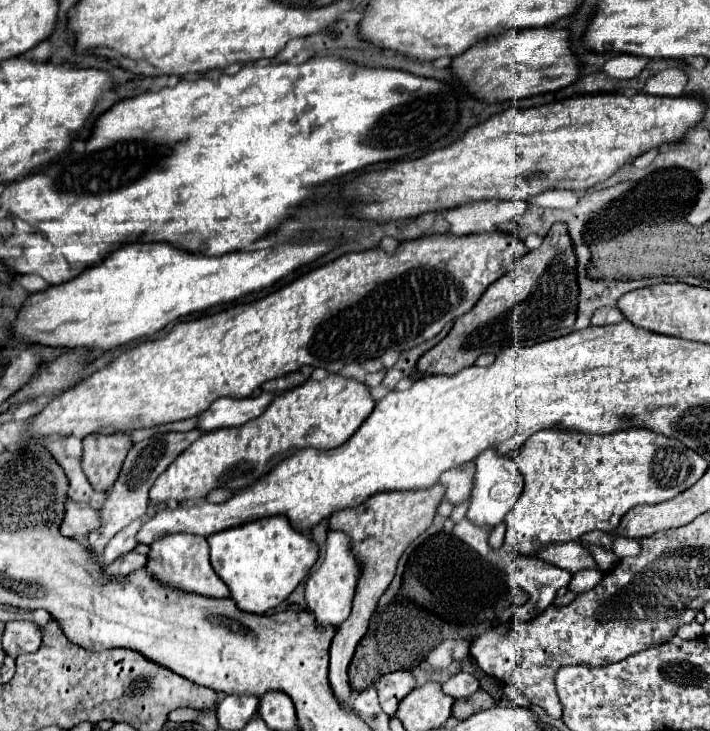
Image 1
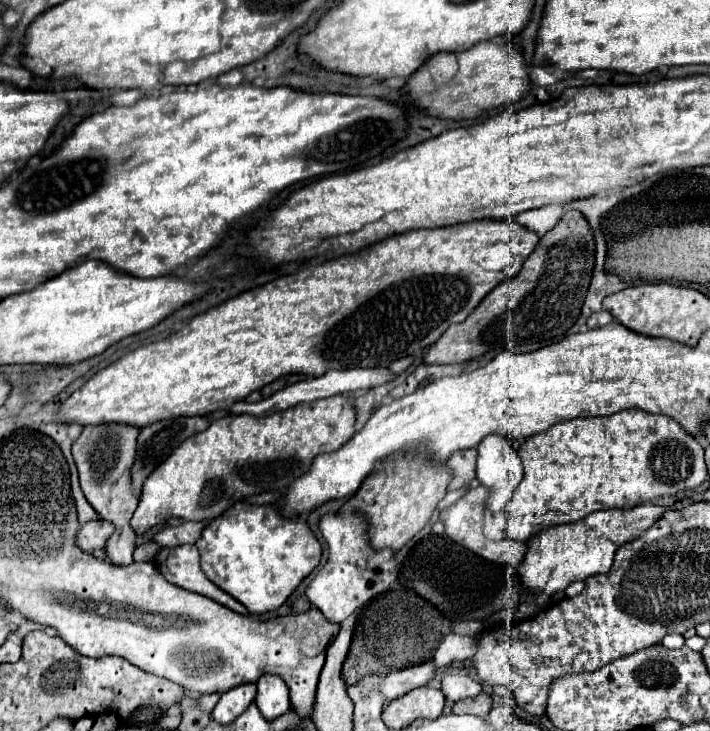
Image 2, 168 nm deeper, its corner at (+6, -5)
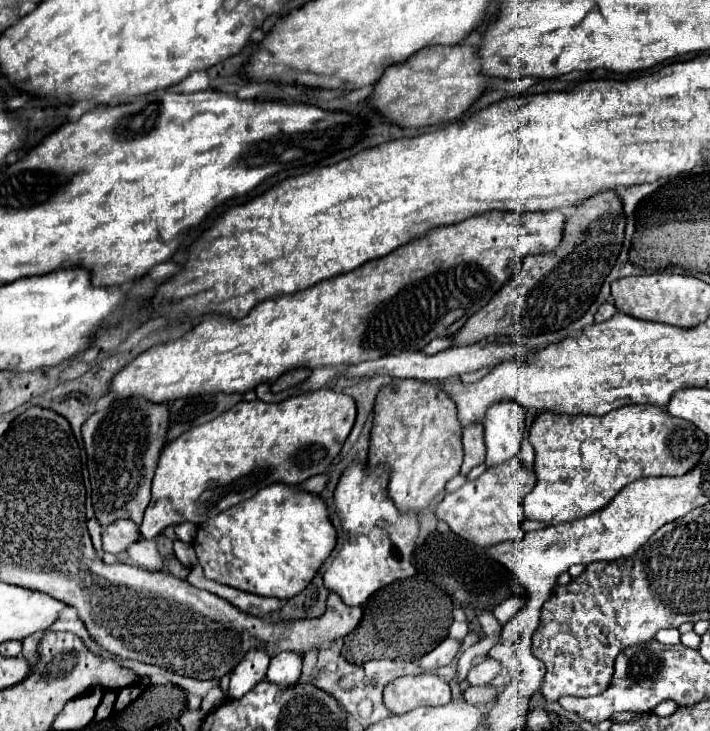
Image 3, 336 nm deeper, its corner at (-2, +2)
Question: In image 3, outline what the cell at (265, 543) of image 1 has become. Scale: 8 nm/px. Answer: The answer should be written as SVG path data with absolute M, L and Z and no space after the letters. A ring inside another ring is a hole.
M268 485L266 489L260 489L252 499L246 499L202 523L194 539L198 563L202 565L208 579L246 593L276 599L292 599L294 595L298 595L312 581L320 565L328 559L334 545L336 529L328 519L324 501L318 495L300 491L292 485Z

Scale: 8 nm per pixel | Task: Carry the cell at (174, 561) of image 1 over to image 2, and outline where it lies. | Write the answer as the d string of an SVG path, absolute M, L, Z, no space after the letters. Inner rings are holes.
M184 544L176 548L162 548L156 554L154 566L162 572L162 576L172 582L174 586L180 586L184 590L208 596L222 606L238 612L238 614L248 614L248 610L234 600L230 594L220 590L216 584L212 584L200 570L200 554L196 546Z

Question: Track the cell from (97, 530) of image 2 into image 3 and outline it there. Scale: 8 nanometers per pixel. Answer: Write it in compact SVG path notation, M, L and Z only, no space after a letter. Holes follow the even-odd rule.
M118 519L102 529L102 549L108 553L120 553L138 539L138 529L130 519Z

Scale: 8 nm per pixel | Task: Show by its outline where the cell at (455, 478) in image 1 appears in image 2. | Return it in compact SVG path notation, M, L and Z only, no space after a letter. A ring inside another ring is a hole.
M468 448L466 452L454 452L454 456L450 456L446 464L454 472L454 476L448 484L448 490L458 490L476 476L476 456L476 448Z

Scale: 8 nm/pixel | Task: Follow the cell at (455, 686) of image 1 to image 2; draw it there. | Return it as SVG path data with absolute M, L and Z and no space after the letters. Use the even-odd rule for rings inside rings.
M446 674L442 680L442 692L448 700L458 702L468 696L480 694L480 682L470 678L468 674Z

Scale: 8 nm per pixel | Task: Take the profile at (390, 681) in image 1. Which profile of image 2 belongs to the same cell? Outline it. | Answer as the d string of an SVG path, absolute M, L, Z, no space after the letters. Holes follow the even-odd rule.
M426 662L426 664L410 666L410 668L396 670L396 672L388 674L382 680L382 694L386 696L386 702L400 698L418 686L426 686L434 678L434 672L436 672L436 664Z

